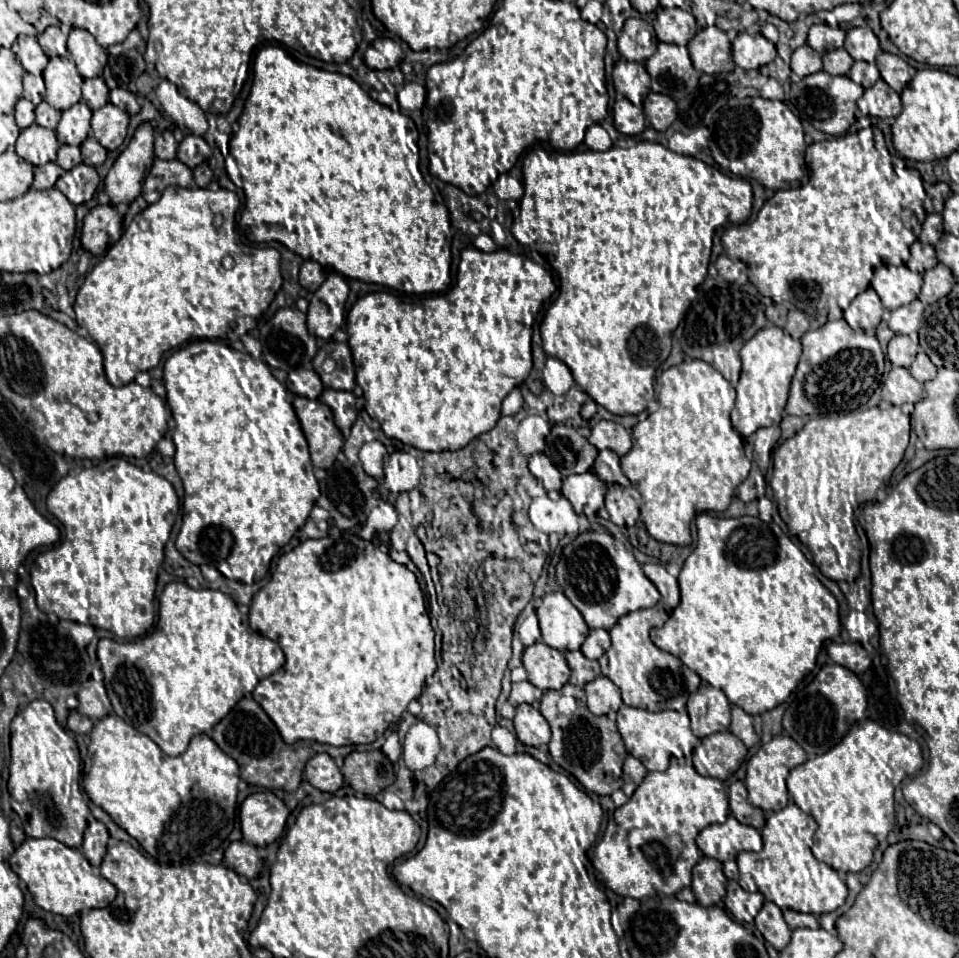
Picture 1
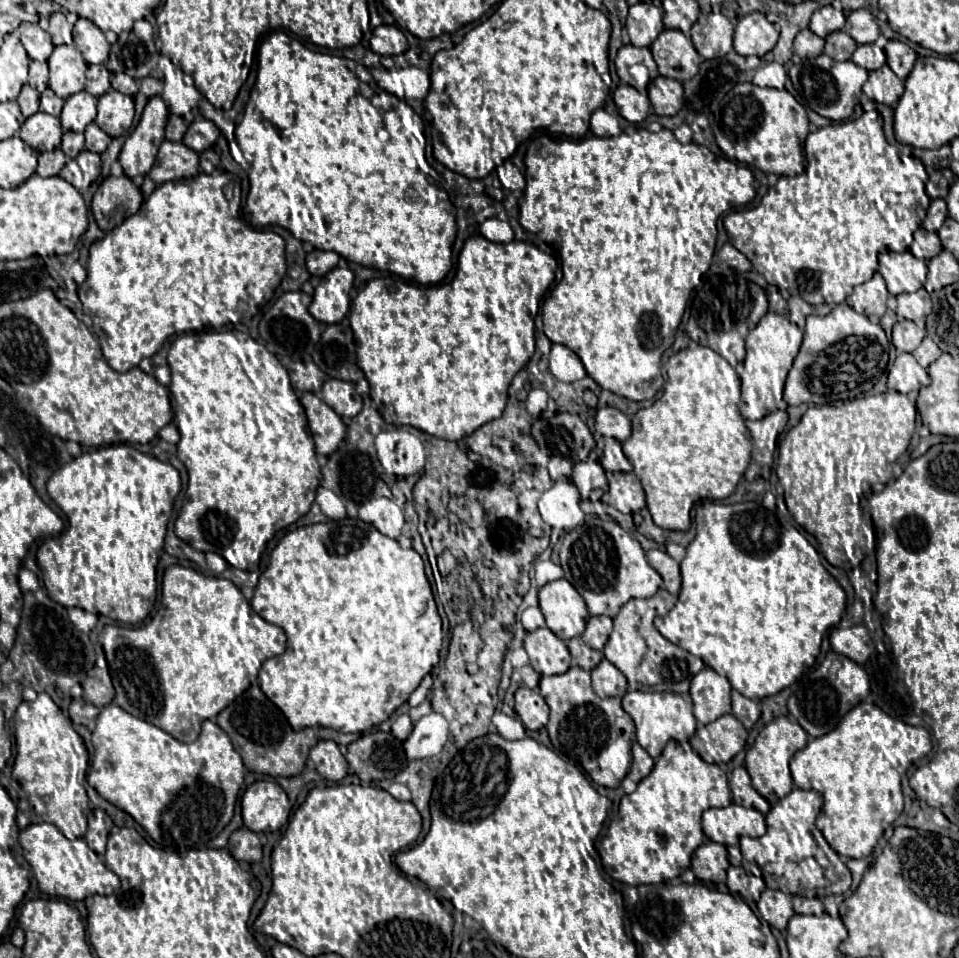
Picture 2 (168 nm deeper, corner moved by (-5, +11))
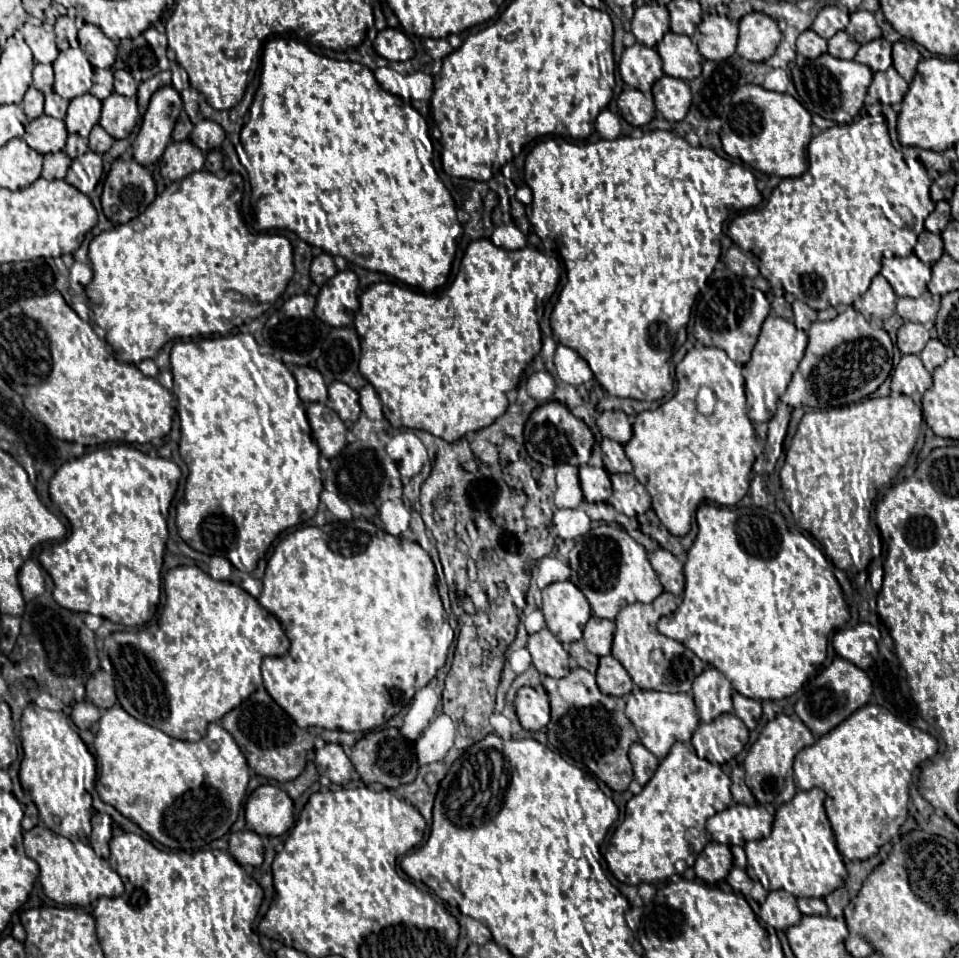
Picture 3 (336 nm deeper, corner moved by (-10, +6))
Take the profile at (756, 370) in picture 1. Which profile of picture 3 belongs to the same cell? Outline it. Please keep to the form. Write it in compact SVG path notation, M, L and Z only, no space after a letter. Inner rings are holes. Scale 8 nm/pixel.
M769 315L761 327L761 335L753 347L753 355L749 363L743 367L745 377L745 395L748 407L748 417L753 423L765 423L775 415L777 401L785 393L791 375L795 373L799 361L803 359L807 347L805 331L797 329L793 321Z

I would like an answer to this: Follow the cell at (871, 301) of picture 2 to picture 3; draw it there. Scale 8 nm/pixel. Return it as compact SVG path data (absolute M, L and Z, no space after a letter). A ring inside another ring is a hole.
M875 275L871 281L871 287L861 297L863 309L871 317L879 317L883 321L895 313L895 303L897 303L897 295L883 275Z

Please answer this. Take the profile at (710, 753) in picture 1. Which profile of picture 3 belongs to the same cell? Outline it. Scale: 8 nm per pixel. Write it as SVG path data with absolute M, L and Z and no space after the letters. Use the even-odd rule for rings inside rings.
M733 713L711 723L701 723L691 738L698 757L723 765L739 755L749 741L749 731Z

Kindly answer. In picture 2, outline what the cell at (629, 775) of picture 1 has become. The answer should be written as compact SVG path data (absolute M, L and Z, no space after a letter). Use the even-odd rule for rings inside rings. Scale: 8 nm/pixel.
M634 742L634 744L632 744L632 766L630 766L628 776L630 776L634 782L640 782L644 776L650 774L652 766L654 766L654 760L650 758L650 754L648 754L638 742Z

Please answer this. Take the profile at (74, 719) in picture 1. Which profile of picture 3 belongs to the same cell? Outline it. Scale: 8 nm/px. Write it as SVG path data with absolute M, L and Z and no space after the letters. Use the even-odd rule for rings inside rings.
M87 699L81 703L75 703L75 707L71 711L71 719L79 729L91 729L91 725L99 721L99 717L101 717L99 709Z

